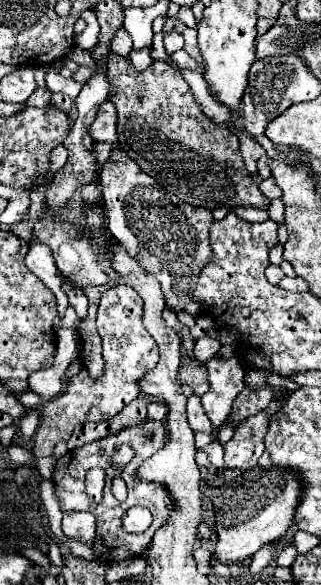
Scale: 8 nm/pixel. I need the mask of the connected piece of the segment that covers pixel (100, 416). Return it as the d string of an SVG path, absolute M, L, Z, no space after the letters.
M114 286L106 290L100 298L96 328L102 338L102 356L104 356L104 374L94 378L88 370L82 370L76 378L66 382L66 388L52 398L40 410L40 426L36 430L34 450L36 458L52 456L58 442L68 442L72 430L80 422L104 422L112 420L126 404L130 404L140 394L138 382L158 364L158 348L152 336L144 332L140 324L142 300L128 286Z

